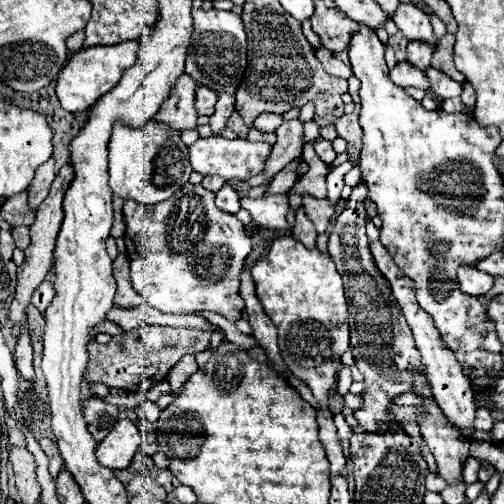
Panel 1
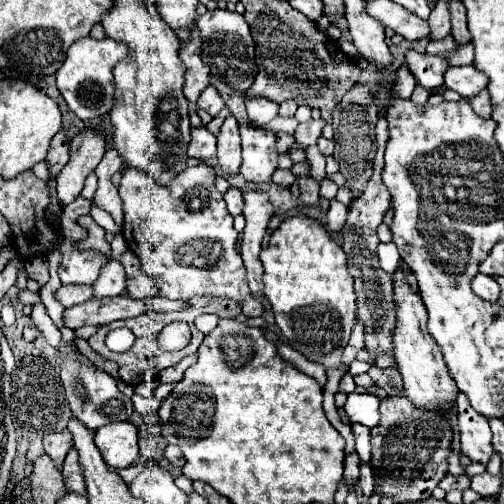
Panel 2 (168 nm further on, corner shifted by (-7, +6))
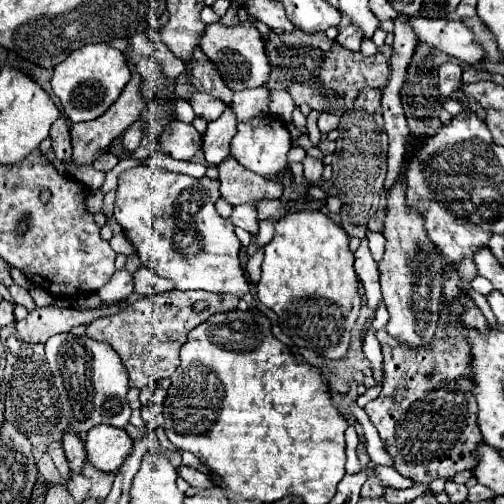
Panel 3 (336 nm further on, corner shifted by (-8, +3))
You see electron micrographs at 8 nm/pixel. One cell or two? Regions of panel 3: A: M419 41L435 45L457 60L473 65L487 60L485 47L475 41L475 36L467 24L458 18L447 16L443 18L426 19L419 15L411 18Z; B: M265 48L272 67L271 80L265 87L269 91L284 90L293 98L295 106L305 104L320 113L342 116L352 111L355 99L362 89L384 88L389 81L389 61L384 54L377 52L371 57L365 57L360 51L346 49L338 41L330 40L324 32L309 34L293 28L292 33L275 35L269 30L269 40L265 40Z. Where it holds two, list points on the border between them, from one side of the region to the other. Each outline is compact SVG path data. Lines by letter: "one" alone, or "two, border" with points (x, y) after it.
A: one
B: one

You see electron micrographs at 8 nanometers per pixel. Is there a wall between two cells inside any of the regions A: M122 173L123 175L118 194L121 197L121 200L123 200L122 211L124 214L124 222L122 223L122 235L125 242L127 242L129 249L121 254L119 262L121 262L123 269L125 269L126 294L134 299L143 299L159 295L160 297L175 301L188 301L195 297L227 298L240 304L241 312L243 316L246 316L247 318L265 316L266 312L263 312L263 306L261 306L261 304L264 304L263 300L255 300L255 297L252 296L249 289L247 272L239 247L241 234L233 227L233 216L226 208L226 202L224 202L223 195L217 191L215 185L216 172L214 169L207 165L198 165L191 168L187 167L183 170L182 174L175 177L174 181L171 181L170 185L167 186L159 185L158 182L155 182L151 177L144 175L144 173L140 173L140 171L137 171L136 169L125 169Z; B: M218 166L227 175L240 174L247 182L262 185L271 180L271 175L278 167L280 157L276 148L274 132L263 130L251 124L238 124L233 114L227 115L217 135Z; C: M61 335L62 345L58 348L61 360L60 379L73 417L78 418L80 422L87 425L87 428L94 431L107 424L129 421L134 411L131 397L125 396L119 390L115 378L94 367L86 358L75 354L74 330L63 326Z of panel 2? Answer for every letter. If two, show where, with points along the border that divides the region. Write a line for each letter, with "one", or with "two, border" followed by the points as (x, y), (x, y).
A: two, border (128, 250), (139, 259), (139, 267), (155, 283), (158, 288), (158, 294)
B: two, border (240, 125), (241, 162), (239, 173)
C: one

